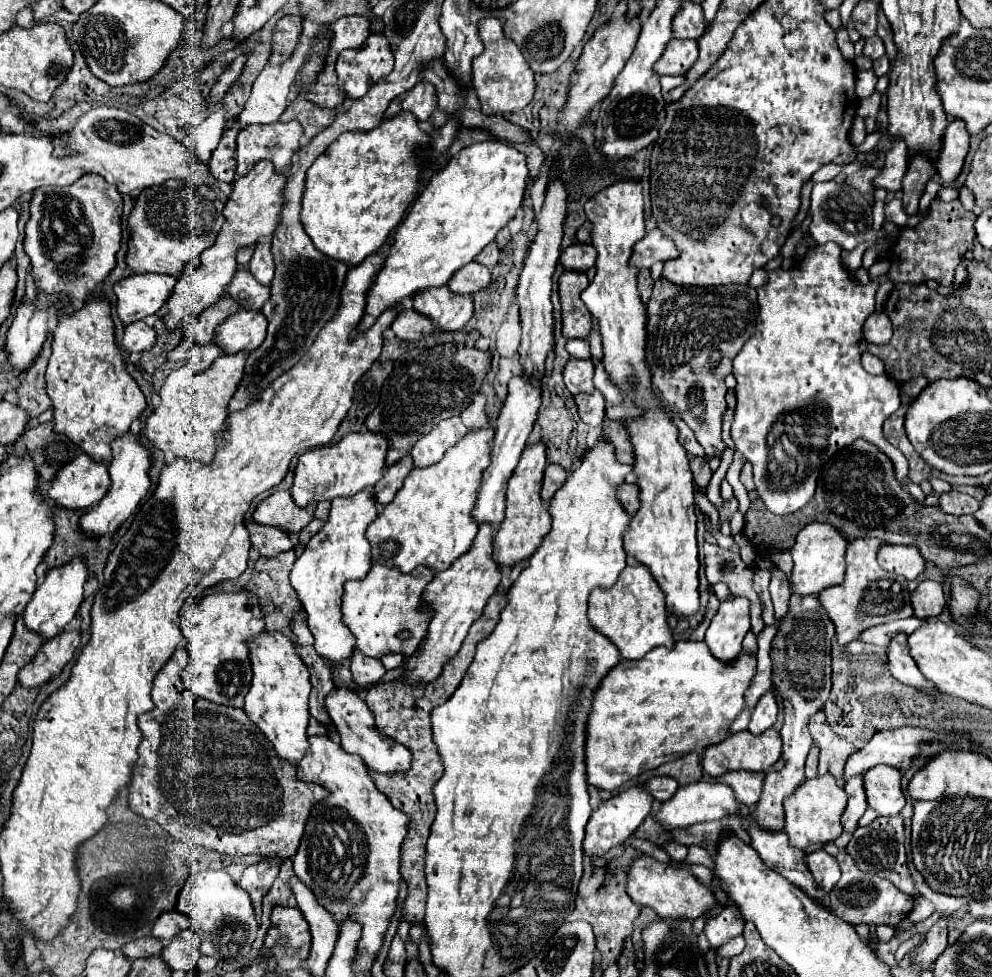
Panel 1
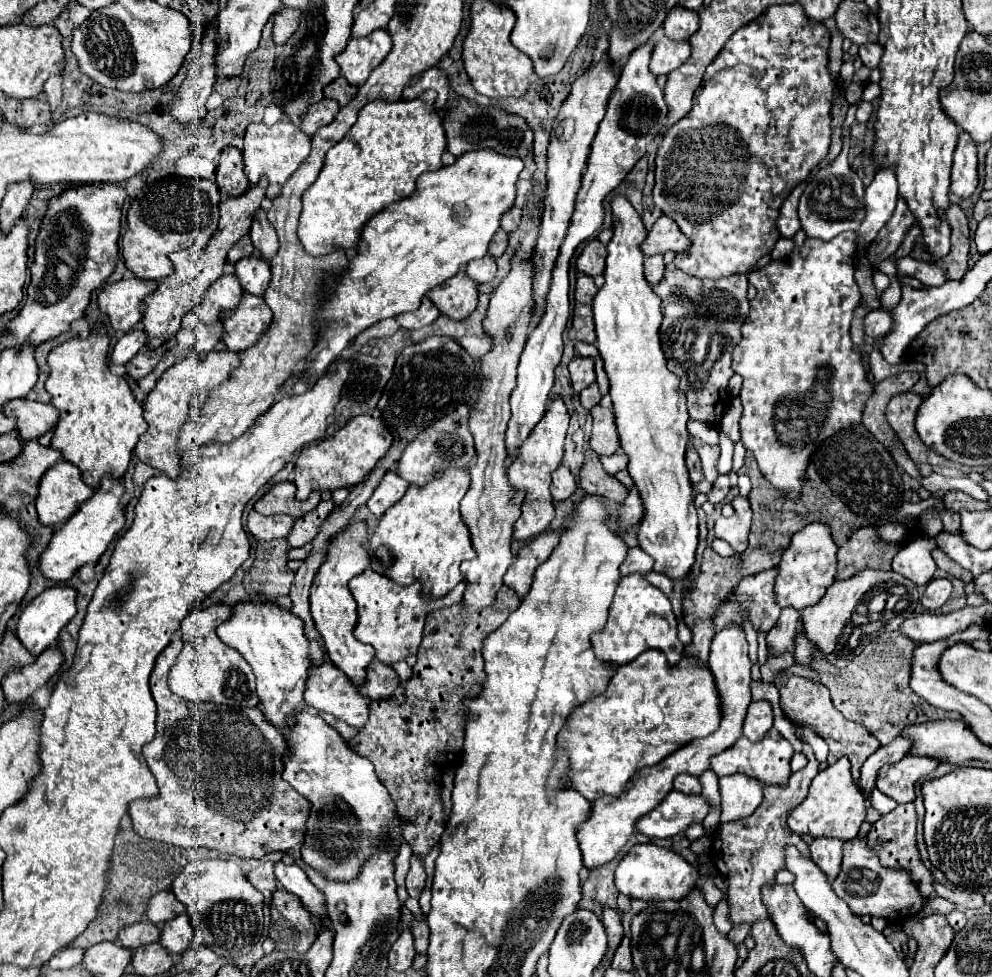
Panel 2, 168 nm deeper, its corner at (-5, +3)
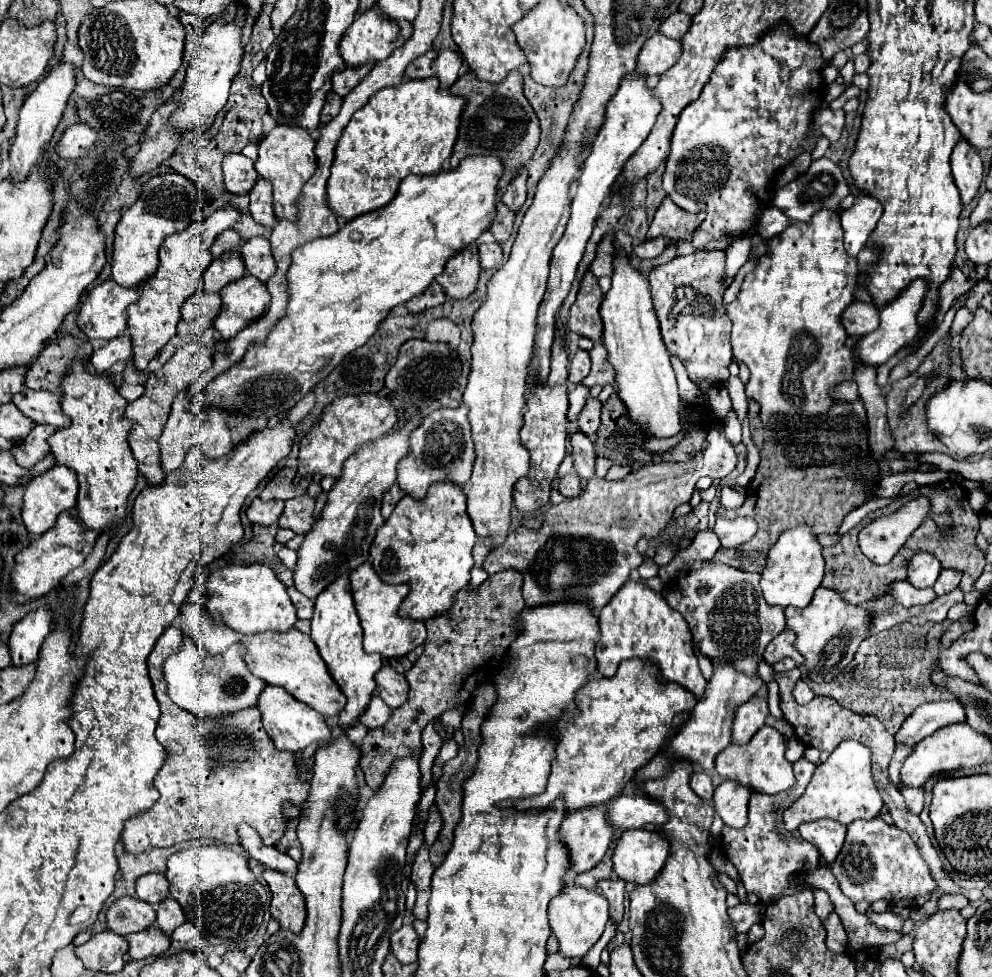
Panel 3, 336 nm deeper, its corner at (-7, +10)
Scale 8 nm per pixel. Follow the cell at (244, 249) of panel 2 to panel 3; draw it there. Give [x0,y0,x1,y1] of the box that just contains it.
[212,228,242,258]

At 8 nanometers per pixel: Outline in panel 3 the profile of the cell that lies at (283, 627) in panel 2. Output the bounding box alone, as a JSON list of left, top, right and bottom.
[206,564,298,634]

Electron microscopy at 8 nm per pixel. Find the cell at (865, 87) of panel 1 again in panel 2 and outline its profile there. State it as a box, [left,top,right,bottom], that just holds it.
[798,107,864,239]

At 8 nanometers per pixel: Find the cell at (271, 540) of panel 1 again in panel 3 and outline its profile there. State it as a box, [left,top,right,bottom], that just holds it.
[246,498,284,524]

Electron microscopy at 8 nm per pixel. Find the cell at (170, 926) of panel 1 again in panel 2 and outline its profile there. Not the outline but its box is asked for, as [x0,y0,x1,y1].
[146,891,184,925]

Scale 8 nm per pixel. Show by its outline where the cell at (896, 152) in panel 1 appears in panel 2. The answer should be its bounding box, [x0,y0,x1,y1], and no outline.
[856,169,898,247]

